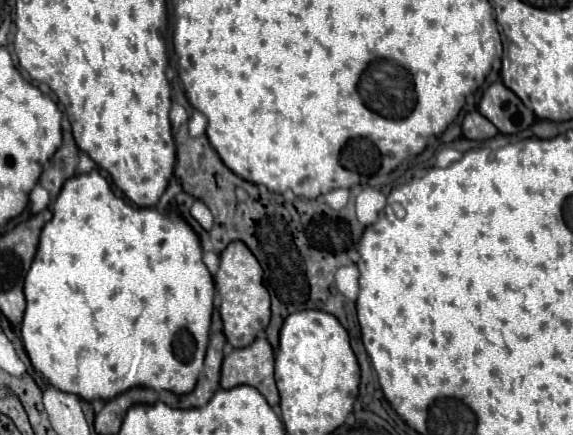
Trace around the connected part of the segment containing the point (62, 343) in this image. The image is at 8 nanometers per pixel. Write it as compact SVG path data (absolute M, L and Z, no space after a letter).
M97 171L79 173L65 181L59 197L53 203L53 219L43 227L41 241L33 265L25 277L25 297L27 297L27 311L23 319L21 339L25 351L33 363L33 367L49 379L49 383L61 391L75 393L85 401L95 399L111 399L119 393L133 389L133 387L151 387L151 389L167 389L177 395L193 391L199 373L204 369L204 361L209 343L209 327L213 315L213 277L203 263L203 249L199 245L199 235L195 229L179 215L175 207L169 207L161 213L155 207L133 207L129 201L117 197L109 185L109 181Z

